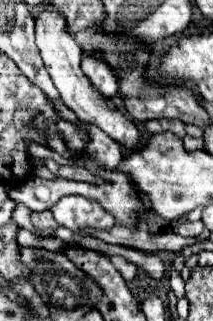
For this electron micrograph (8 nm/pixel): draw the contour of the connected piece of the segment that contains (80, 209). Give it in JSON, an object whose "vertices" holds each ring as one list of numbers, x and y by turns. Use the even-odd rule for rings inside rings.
{"vertices":[[79,195,61,197,51,207,51,213,61,227,71,229,73,233,83,227,111,229,115,223,115,217,109,211,105,211,99,203,85,199,85,197,79,197]]}

